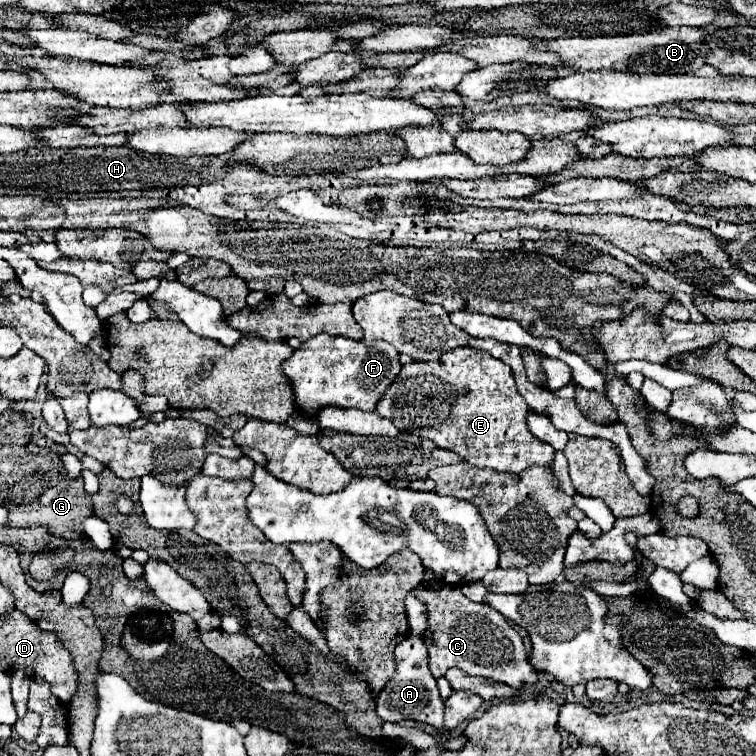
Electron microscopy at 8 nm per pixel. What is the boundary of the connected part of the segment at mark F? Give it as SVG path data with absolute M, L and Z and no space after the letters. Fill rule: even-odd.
M327 333L315 335L309 341L305 341L291 355L291 359L287 359L287 363L283 363L283 371L295 391L297 409L301 409L303 415L311 415L311 411L313 411L313 415L317 415L323 407L345 407L345 409L357 407L361 411L375 411L377 401L385 393L385 387L389 387L389 383L393 383L399 369L401 369L399 353L393 349L393 345L389 345L385 341L377 341L377 343L353 341L353 339L345 339L345 337L331 337Z

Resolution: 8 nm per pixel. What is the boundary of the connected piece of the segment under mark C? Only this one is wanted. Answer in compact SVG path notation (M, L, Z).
M445 585L441 595L433 595L425 587L417 591L417 597L429 607L429 629L425 631L423 641L429 649L429 667L435 679L443 677L447 669L459 667L469 675L487 677L515 689L537 683L537 669L527 661L523 639L499 611L483 603L473 603L457 585Z

